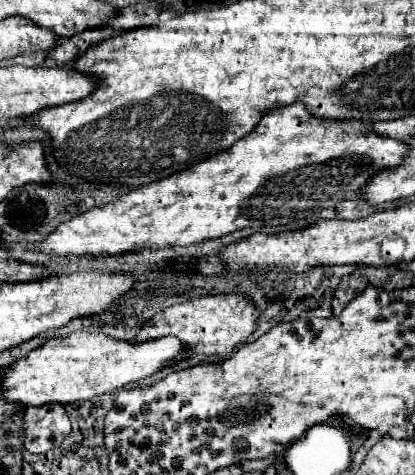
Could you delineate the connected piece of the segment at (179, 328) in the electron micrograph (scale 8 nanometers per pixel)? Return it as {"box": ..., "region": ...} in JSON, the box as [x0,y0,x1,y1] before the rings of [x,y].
{"box":[135,294,259,356],"region":[[[217,294],[217,296],[205,296],[197,298],[185,304],[171,306],[159,314],[155,314],[151,320],[147,320],[137,336],[135,342],[145,342],[145,340],[157,340],[163,336],[175,336],[181,340],[185,352],[189,356],[227,356],[231,350],[239,344],[243,344],[255,330],[257,326],[259,312],[255,310],[253,302],[245,296],[239,294]]]}

